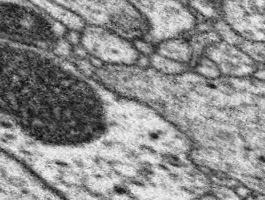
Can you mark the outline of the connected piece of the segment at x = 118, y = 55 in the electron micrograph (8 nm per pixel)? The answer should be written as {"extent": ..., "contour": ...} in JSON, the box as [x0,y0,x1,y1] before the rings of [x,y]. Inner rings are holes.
{"extent":[80,25,140,65],"contour":[[[87,25],[80,31],[80,43],[87,53],[104,64],[134,65],[140,57],[132,40],[124,39],[110,29]]]}

